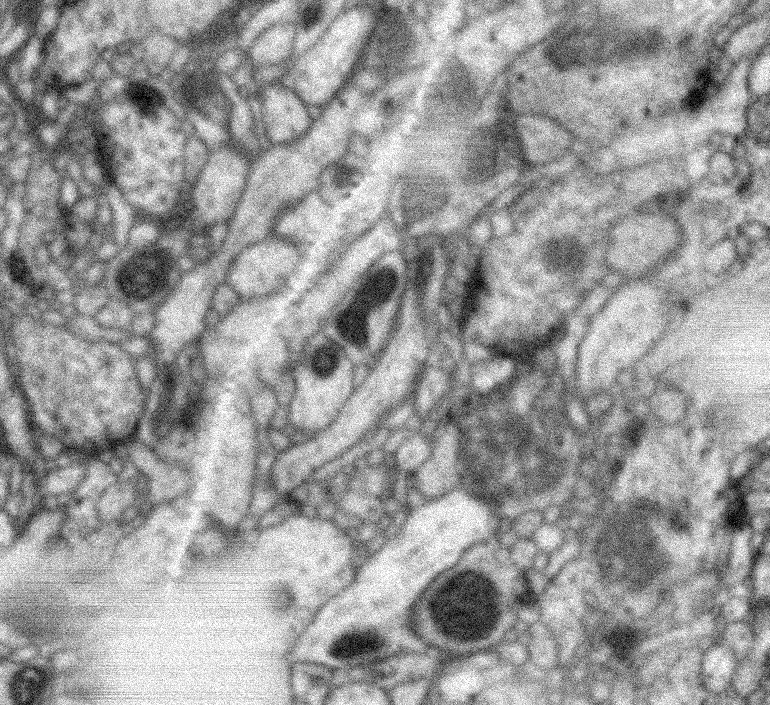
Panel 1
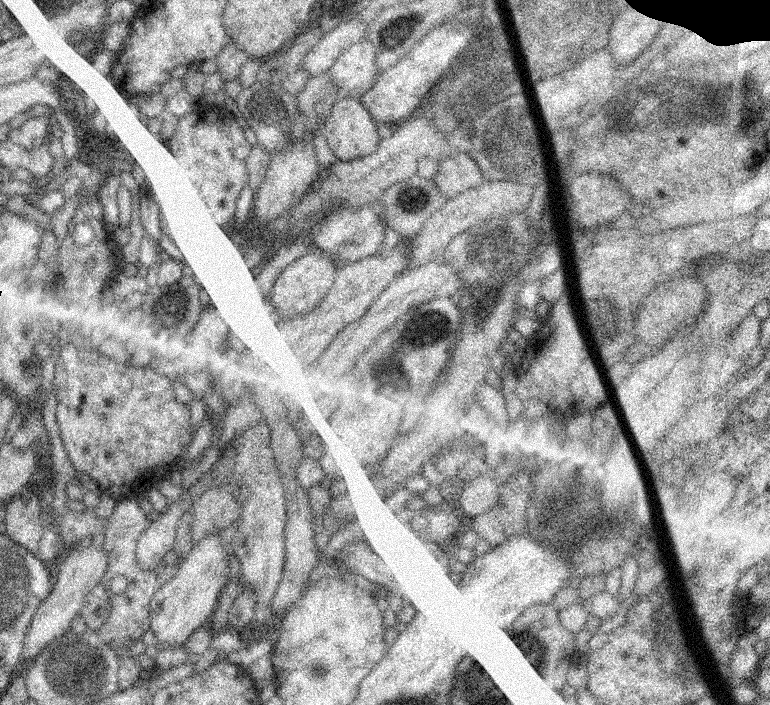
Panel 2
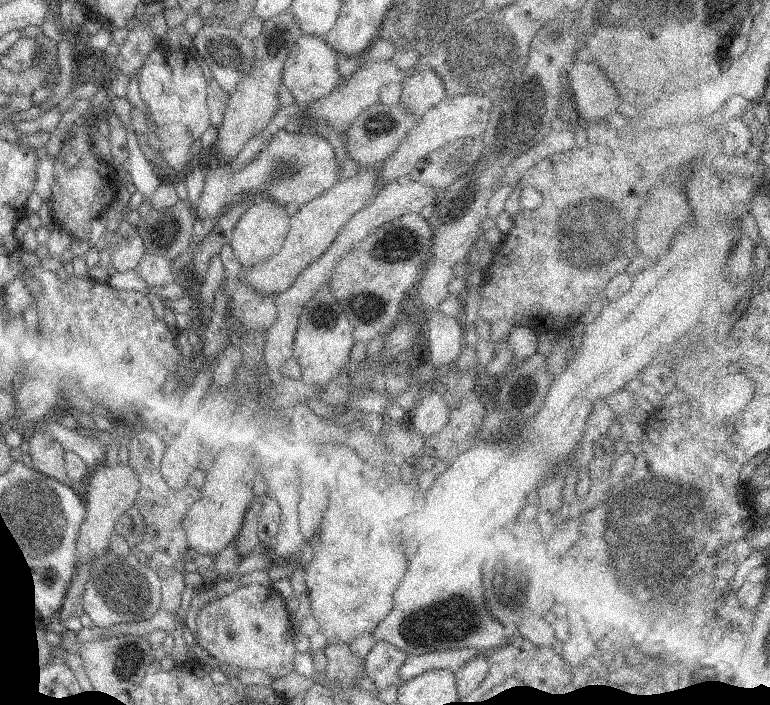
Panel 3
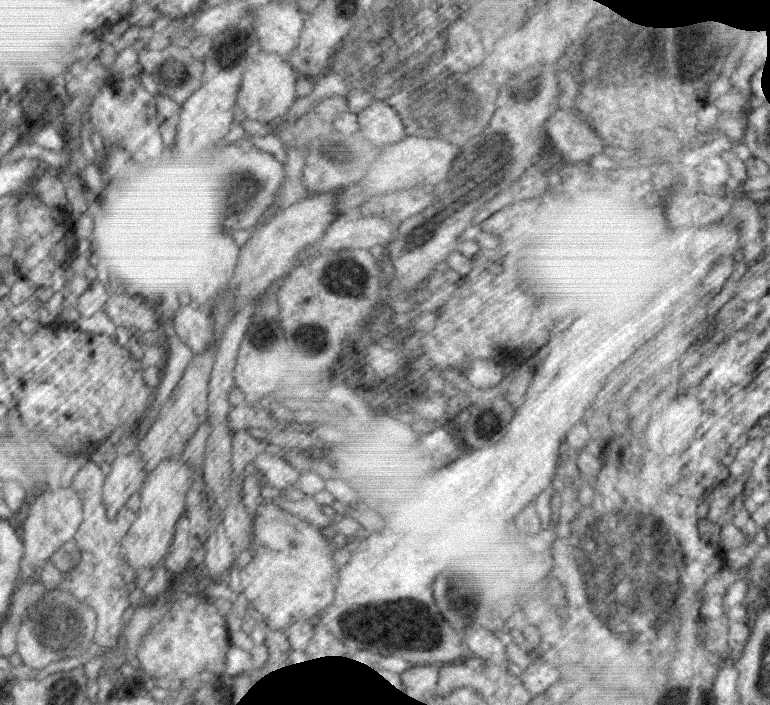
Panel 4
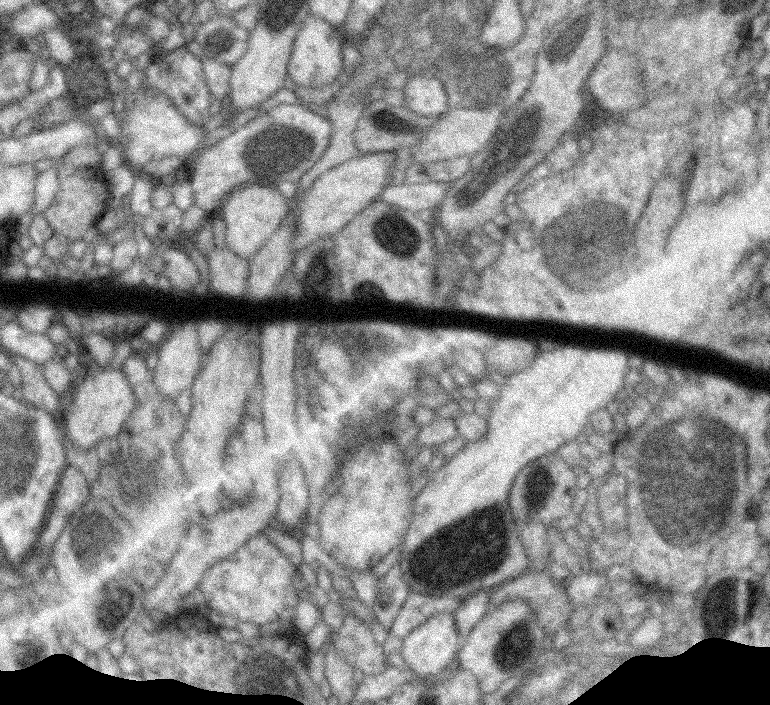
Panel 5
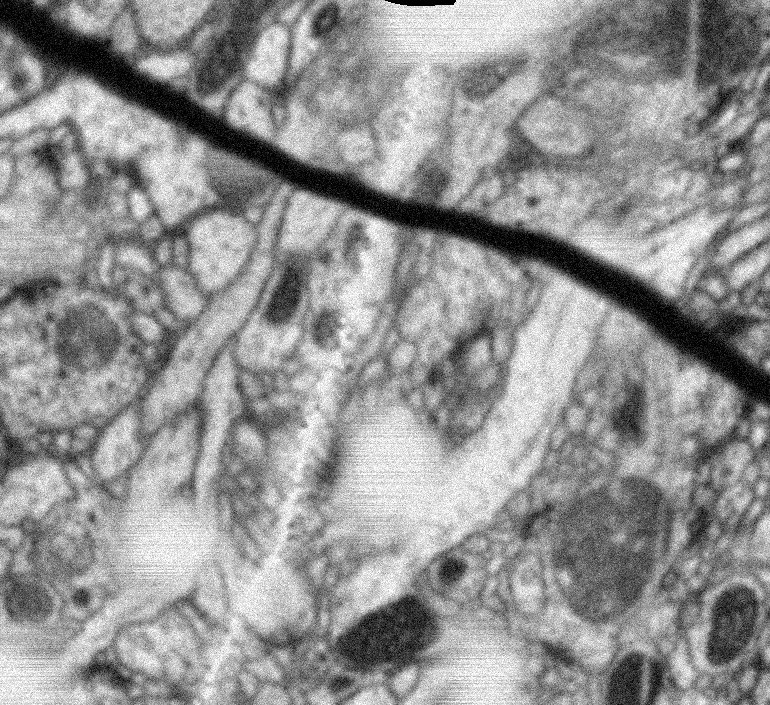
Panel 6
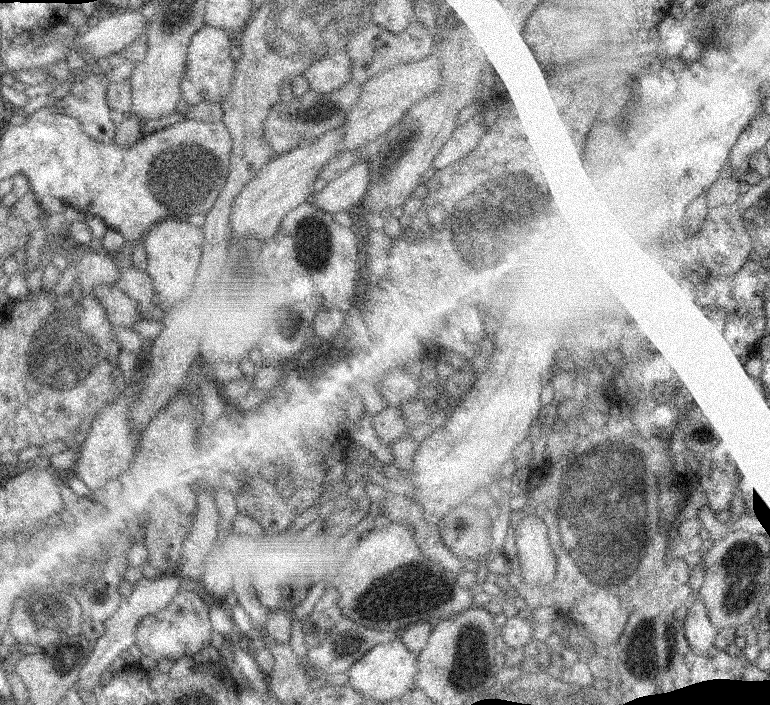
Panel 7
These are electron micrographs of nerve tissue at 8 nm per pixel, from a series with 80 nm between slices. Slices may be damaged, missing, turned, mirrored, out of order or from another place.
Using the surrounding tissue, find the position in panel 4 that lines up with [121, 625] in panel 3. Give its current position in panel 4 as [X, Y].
[56, 663]

